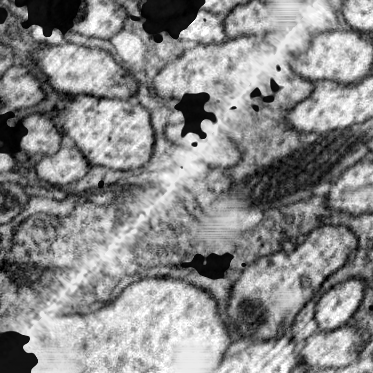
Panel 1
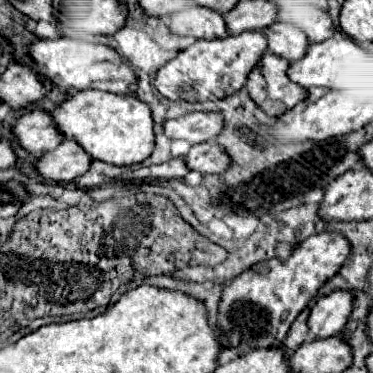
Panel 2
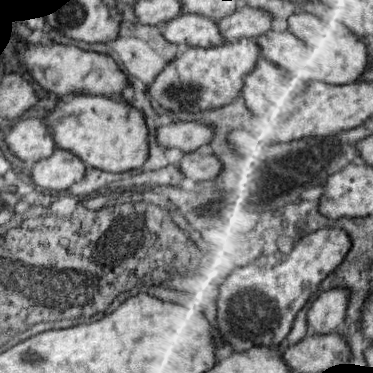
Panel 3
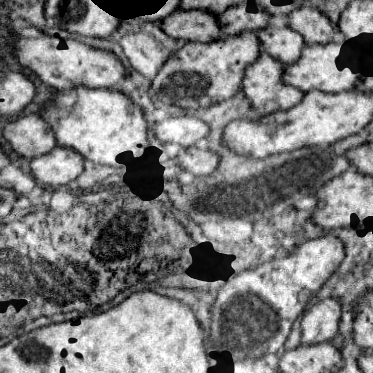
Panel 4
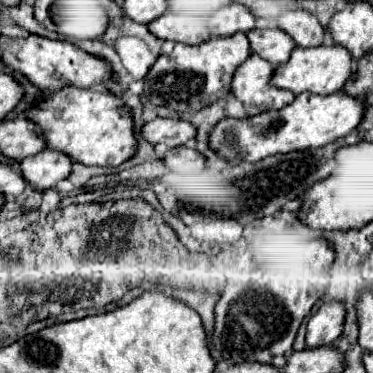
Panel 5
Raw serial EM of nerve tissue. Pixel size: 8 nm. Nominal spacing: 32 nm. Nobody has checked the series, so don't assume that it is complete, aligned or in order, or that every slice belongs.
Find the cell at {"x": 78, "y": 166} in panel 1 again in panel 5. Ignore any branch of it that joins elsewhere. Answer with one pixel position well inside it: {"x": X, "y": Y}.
{"x": 44, "y": 171}

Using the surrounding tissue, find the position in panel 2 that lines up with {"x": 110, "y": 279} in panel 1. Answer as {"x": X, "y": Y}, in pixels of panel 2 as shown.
{"x": 108, "y": 286}

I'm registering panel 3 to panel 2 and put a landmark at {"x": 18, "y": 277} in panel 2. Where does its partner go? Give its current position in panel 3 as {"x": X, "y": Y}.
{"x": 15, "y": 284}

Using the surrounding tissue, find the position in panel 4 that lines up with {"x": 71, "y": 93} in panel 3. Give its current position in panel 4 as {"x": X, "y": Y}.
{"x": 74, "y": 86}

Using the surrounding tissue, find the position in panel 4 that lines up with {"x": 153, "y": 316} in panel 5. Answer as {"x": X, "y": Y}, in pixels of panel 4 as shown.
{"x": 145, "y": 316}

